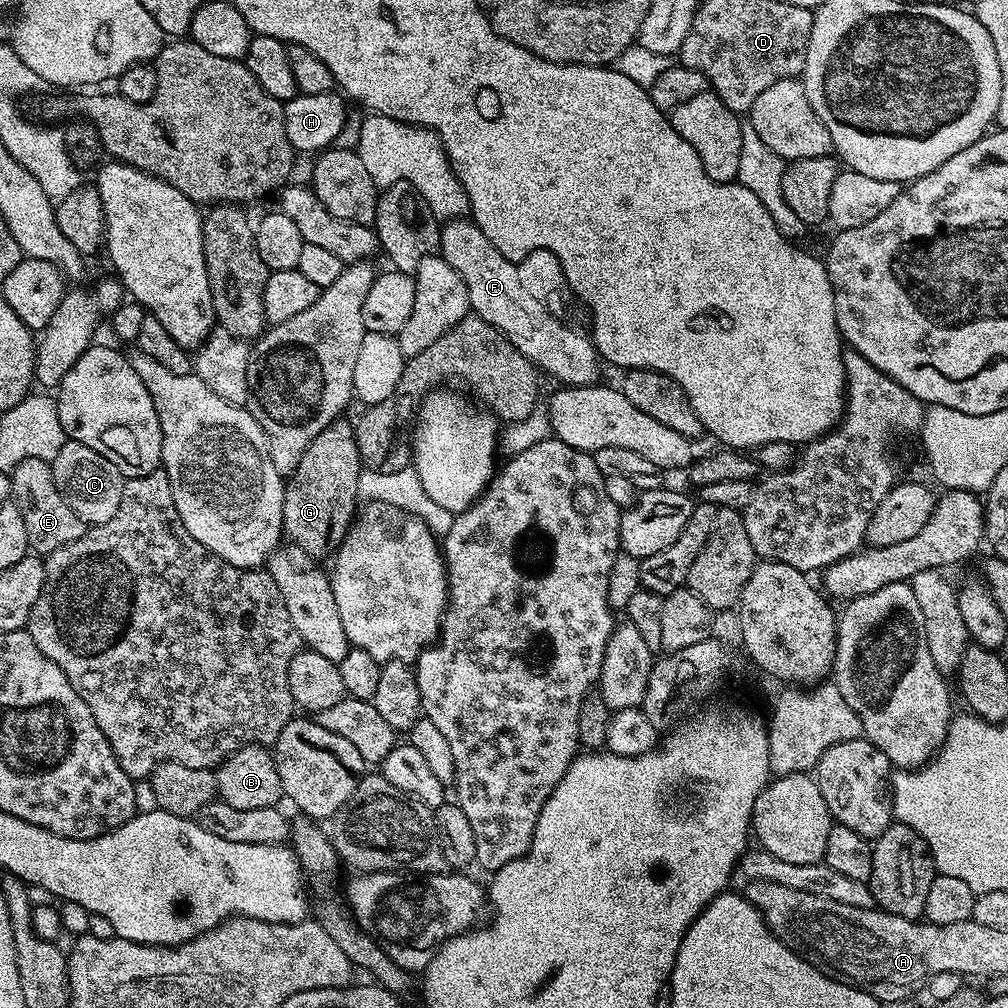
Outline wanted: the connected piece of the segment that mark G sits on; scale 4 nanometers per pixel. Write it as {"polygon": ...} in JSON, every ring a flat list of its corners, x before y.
{"polygon":[[341,418,306,446,298,466,287,477,284,485,284,536,292,539,309,561,324,562,320,560,328,555,329,559,347,538,348,530,358,516,356,503,362,500,361,471,353,421]]}

